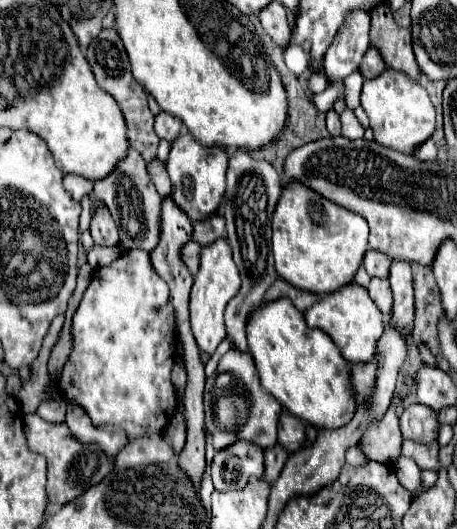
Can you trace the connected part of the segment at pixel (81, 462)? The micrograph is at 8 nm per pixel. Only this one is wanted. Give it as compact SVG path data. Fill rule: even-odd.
M36 413L24 417L24 433L28 439L28 447L34 453L40 453L48 461L48 501L50 503L68 503L82 495L88 487L100 483L112 469L114 469L114 457L106 455L96 443L88 445L88 451L84 451L84 443L78 441L66 423L48 423L40 419Z

